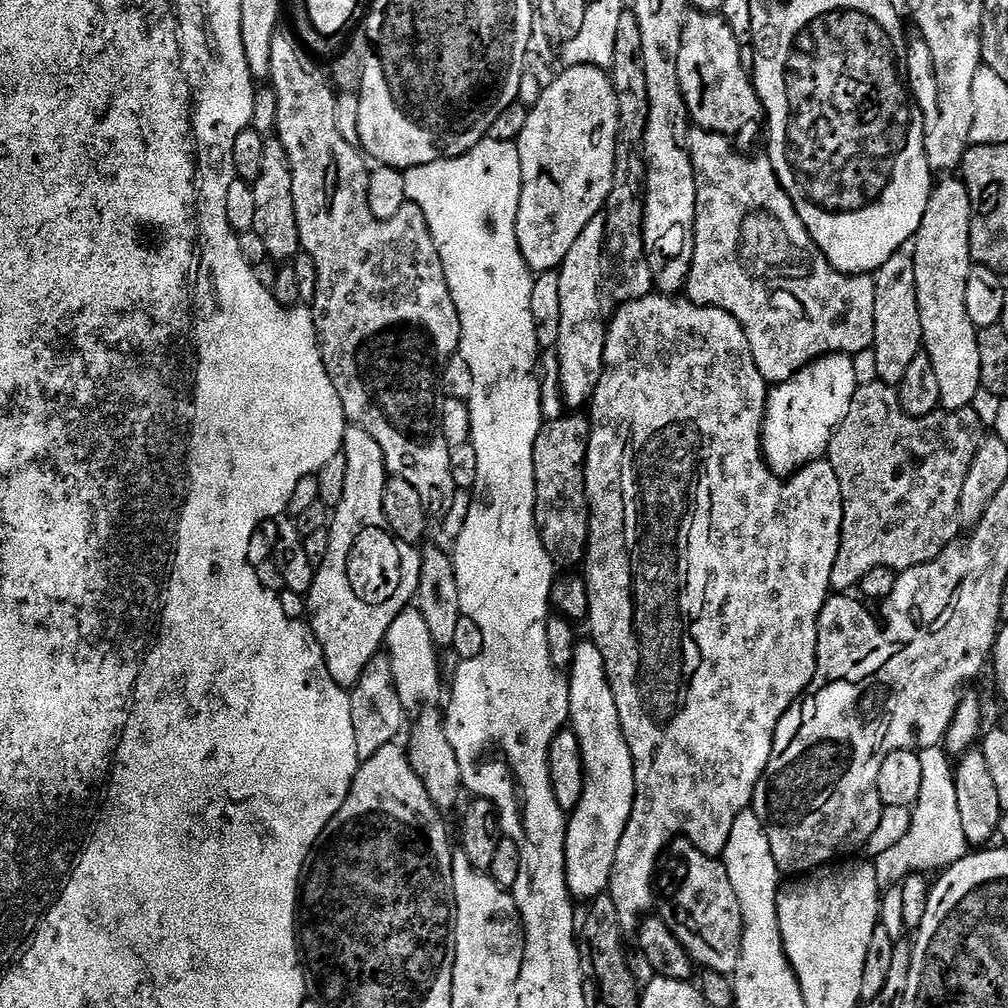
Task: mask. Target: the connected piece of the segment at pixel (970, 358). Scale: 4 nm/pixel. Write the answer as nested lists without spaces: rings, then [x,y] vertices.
[[[940,178],[935,181],[932,197],[926,206],[926,214],[922,218],[922,226],[916,232],[910,251],[914,258],[914,282],[918,290],[918,310],[922,314],[922,330],[924,331],[922,348],[927,352],[930,362],[934,362],[934,374],[938,374],[940,408],[944,412],[957,412],[960,408],[975,405],[976,395],[981,395],[982,358],[978,354],[978,330],[974,322],[970,322],[966,302],[967,282],[970,278],[970,270],[974,267],[970,250],[972,203],[963,179],[948,179],[952,178]]]

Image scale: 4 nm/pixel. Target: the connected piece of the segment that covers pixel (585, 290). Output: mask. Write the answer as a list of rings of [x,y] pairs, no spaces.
[[[603,215],[593,218],[589,224],[578,234],[574,246],[570,246],[570,254],[566,254],[564,261],[560,263],[558,269],[558,298],[560,299],[560,309],[562,310],[562,326],[558,334],[558,342],[554,349],[557,358],[560,360],[560,393],[564,396],[564,403],[569,409],[580,408],[589,403],[592,395],[596,393],[598,382],[604,373],[604,347],[608,337],[608,324],[606,316],[604,320],[605,297],[602,289],[606,284],[606,269],[604,258],[606,255],[606,241],[608,238],[608,221]]]

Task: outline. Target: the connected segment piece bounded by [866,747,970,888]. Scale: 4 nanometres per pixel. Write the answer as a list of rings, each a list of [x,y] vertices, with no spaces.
[[[928,747],[919,751],[919,762],[922,765],[922,787],[919,798],[913,805],[912,811],[902,806],[883,807],[882,821],[877,830],[871,835],[866,849],[867,855],[874,858],[875,877],[882,888],[895,887],[903,883],[912,874],[928,874],[928,871],[942,870],[951,864],[956,864],[969,853],[970,845],[962,827],[961,814],[958,811],[955,769],[949,753],[943,747]]]

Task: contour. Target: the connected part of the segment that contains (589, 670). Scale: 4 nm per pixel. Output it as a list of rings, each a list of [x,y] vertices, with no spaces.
[[[584,638],[577,643],[568,676],[570,730],[578,738],[584,759],[584,789],[578,806],[568,816],[566,858],[568,859],[568,891],[577,901],[591,902],[609,891],[618,842],[632,817],[636,801],[636,767],[630,746],[618,718],[618,702],[614,702],[606,666],[598,646]]]

